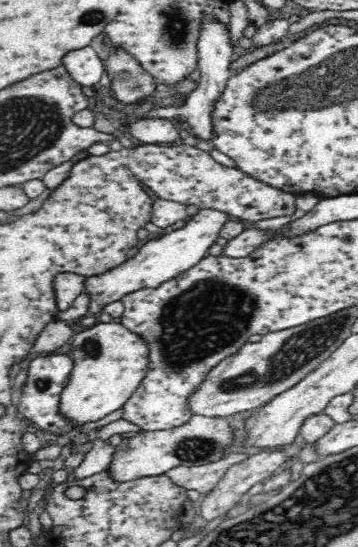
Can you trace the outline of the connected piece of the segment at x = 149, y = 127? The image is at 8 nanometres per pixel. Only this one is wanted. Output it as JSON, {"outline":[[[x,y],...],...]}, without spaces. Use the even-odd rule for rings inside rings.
{"outline":[[[137,119],[131,122],[130,127],[131,134],[137,138],[138,142],[144,144],[169,145],[178,143],[180,138],[175,124],[169,119]]]}

